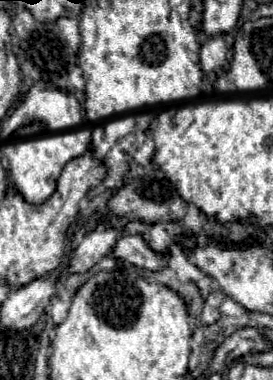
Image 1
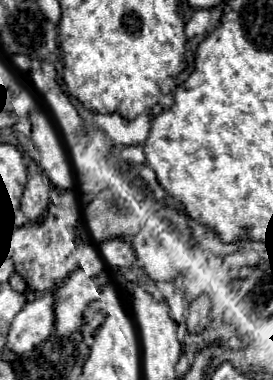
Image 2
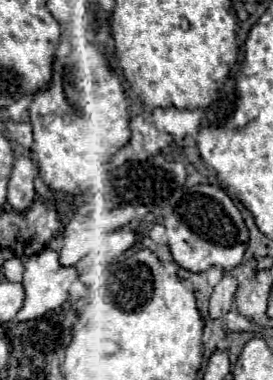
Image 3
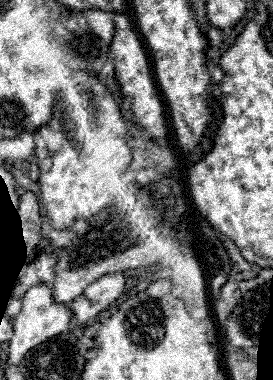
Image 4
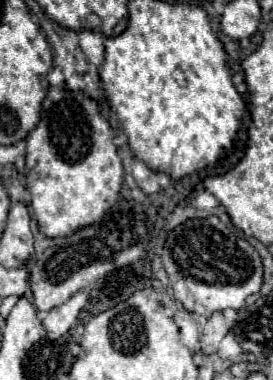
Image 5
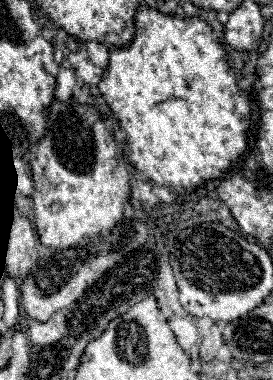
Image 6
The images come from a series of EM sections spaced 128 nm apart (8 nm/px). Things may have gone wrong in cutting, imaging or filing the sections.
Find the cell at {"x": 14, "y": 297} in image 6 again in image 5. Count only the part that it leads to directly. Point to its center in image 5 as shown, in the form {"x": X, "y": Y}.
{"x": 11, "y": 282}

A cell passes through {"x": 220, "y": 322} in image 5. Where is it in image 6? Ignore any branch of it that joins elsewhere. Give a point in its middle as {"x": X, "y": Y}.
{"x": 210, "y": 347}

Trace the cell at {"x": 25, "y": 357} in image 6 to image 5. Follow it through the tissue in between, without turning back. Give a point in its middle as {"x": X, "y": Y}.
{"x": 23, "y": 329}

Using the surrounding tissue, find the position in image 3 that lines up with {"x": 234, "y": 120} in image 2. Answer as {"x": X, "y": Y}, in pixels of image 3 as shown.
{"x": 271, "y": 109}

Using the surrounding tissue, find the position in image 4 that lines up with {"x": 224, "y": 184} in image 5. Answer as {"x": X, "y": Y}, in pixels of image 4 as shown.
{"x": 201, "y": 184}

